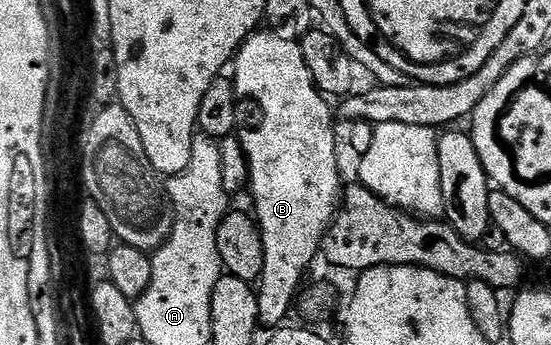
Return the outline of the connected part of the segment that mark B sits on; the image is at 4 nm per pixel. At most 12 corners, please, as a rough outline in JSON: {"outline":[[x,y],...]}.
{"outline":[[255,32],[232,81],[262,229],[283,325],[337,214],[335,111],[301,45]]}

